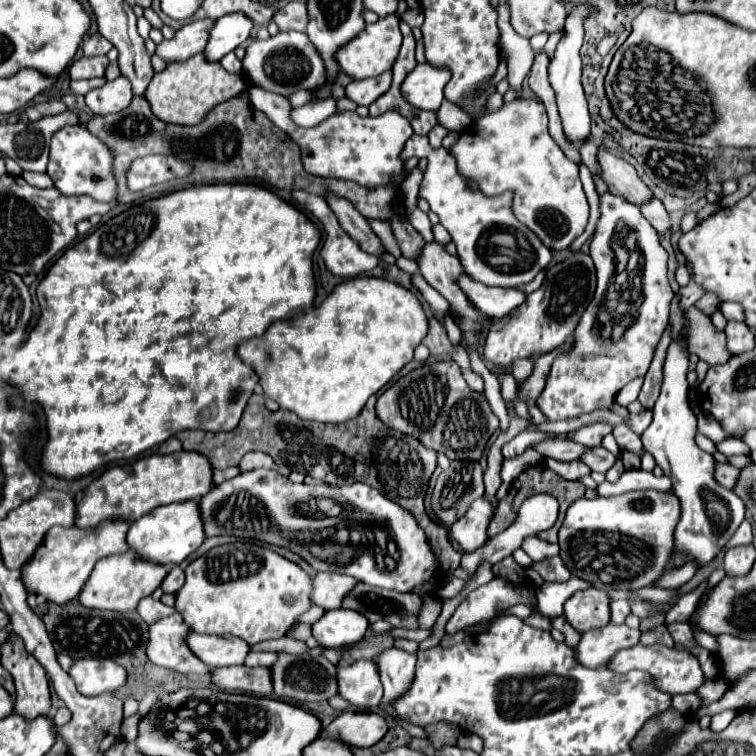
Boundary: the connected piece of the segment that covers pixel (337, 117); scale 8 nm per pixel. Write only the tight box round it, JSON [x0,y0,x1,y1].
[247,86,413,186]

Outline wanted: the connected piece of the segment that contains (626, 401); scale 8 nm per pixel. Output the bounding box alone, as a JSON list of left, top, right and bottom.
[616,377,644,407]

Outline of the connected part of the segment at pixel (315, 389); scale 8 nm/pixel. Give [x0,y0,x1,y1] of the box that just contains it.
[237,276,427,424]

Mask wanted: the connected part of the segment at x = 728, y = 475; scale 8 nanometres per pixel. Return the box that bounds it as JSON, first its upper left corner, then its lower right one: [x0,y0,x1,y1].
[715,462,739,488]

